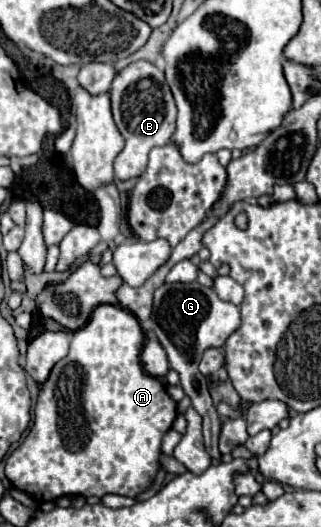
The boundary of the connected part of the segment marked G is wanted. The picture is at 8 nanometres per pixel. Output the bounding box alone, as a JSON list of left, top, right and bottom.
[152,283,240,461]

